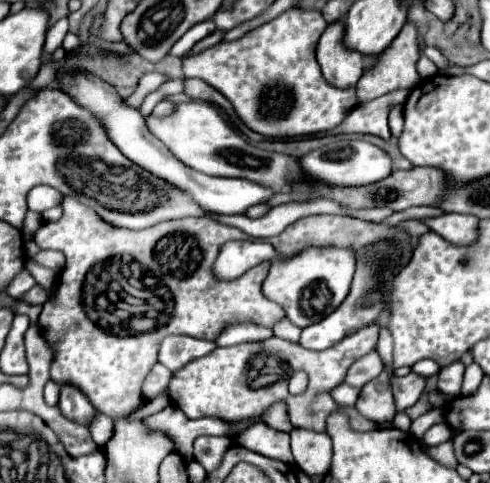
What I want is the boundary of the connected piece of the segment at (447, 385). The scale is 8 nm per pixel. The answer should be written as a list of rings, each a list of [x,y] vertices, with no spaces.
[[[455,360],[451,366],[441,368],[438,373],[438,390],[446,395],[460,395],[464,372],[465,364],[461,360]]]

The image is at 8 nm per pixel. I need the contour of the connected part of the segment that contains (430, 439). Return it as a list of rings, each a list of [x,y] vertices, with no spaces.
[[[433,424],[433,426],[425,432],[423,442],[425,442],[427,446],[437,446],[435,442],[443,444],[443,442],[447,442],[447,440],[451,440],[451,438],[453,438],[453,432],[451,432],[451,428],[449,428],[447,424]]]

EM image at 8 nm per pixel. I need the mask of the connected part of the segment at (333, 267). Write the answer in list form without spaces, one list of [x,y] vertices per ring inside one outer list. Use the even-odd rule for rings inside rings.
[[[307,248],[297,258],[273,262],[269,276],[263,282],[263,294],[279,304],[287,318],[299,326],[311,326],[335,312],[343,298],[347,298],[355,274],[355,258],[349,250],[337,248]]]

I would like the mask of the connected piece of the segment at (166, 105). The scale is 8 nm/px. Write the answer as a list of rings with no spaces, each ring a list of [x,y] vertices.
[[[163,100],[159,102],[155,108],[153,108],[153,116],[155,118],[165,118],[165,116],[171,116],[175,112],[175,104],[169,102],[169,100]]]

